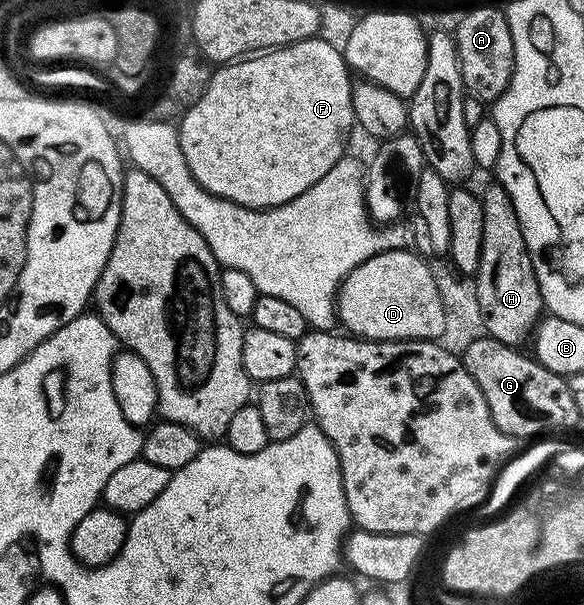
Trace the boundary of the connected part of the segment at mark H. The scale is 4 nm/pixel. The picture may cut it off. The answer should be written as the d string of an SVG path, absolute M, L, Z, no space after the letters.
M494 182L481 191L485 209L485 237L481 239L481 265L473 280L487 334L505 345L518 348L523 345L519 343L532 338L544 314L543 294L539 288L539 272L525 245L512 192L508 188L506 191L502 182Z

